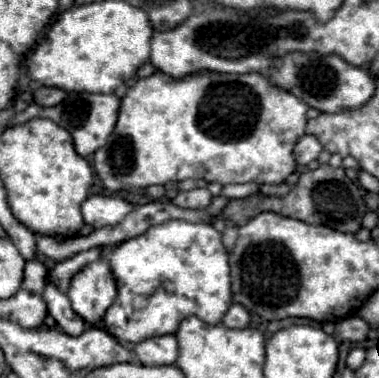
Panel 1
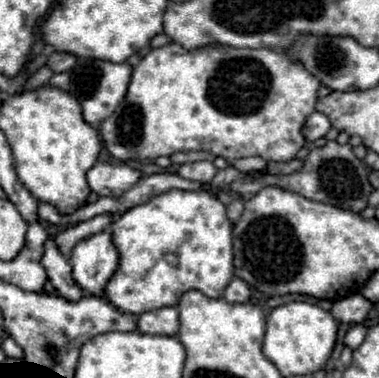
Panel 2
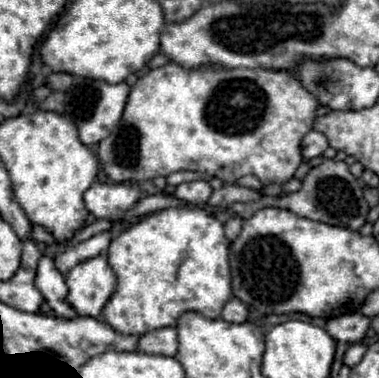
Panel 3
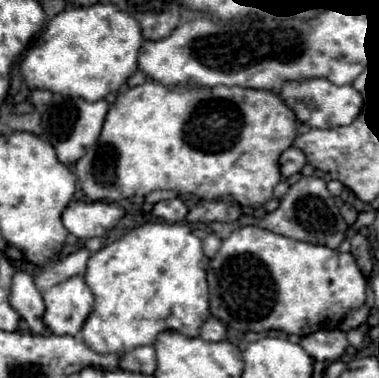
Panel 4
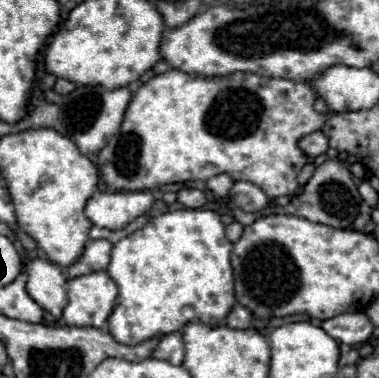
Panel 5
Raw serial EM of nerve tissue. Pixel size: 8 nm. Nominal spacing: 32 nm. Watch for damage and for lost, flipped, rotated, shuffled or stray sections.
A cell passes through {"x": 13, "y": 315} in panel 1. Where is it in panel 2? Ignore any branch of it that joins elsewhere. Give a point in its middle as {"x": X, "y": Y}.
{"x": 24, "y": 273}

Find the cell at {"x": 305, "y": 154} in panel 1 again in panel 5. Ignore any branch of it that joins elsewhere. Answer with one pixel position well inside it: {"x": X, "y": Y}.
{"x": 313, "y": 145}

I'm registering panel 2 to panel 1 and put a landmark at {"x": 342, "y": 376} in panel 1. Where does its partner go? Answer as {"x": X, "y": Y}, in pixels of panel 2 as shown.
{"x": 340, "y": 355}

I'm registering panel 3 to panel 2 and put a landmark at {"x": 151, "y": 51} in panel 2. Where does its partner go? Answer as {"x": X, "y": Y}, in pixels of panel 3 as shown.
{"x": 147, "y": 71}

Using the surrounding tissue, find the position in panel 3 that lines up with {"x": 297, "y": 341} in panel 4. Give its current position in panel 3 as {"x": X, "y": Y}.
{"x": 319, "y": 323}

